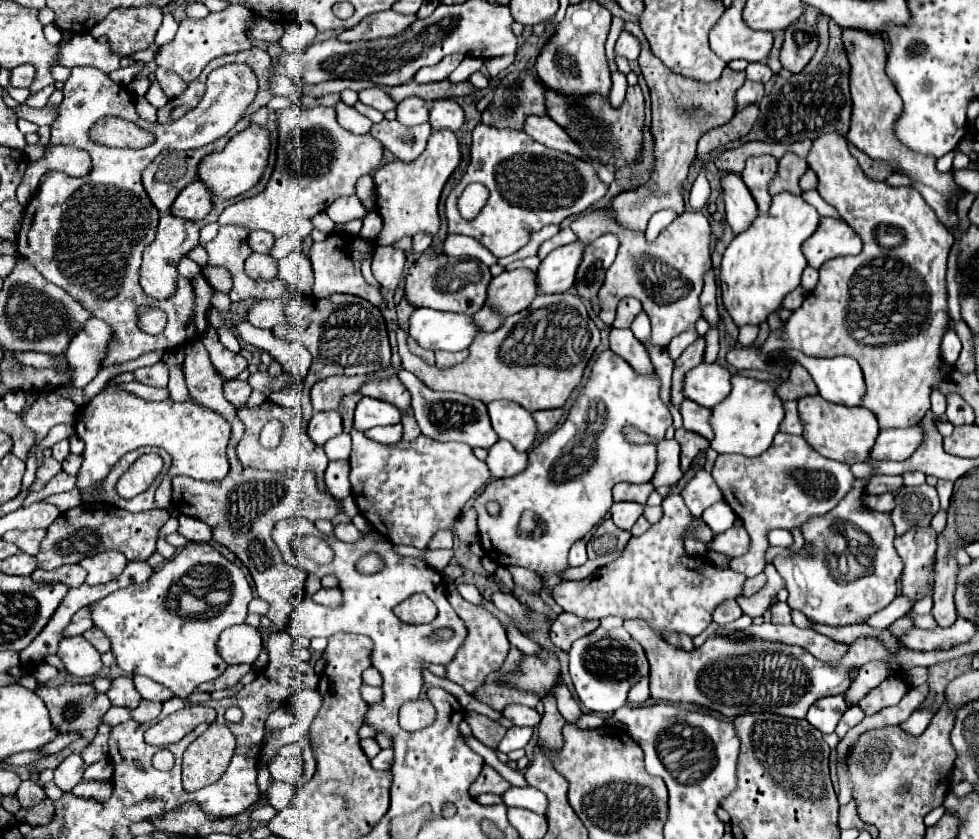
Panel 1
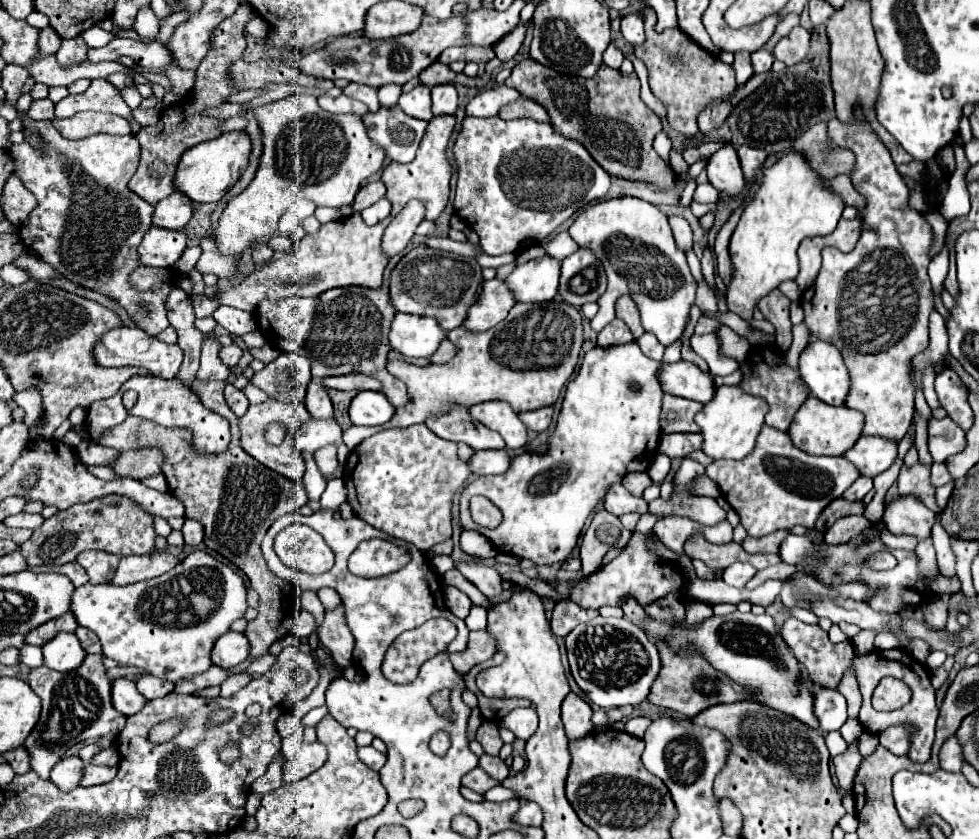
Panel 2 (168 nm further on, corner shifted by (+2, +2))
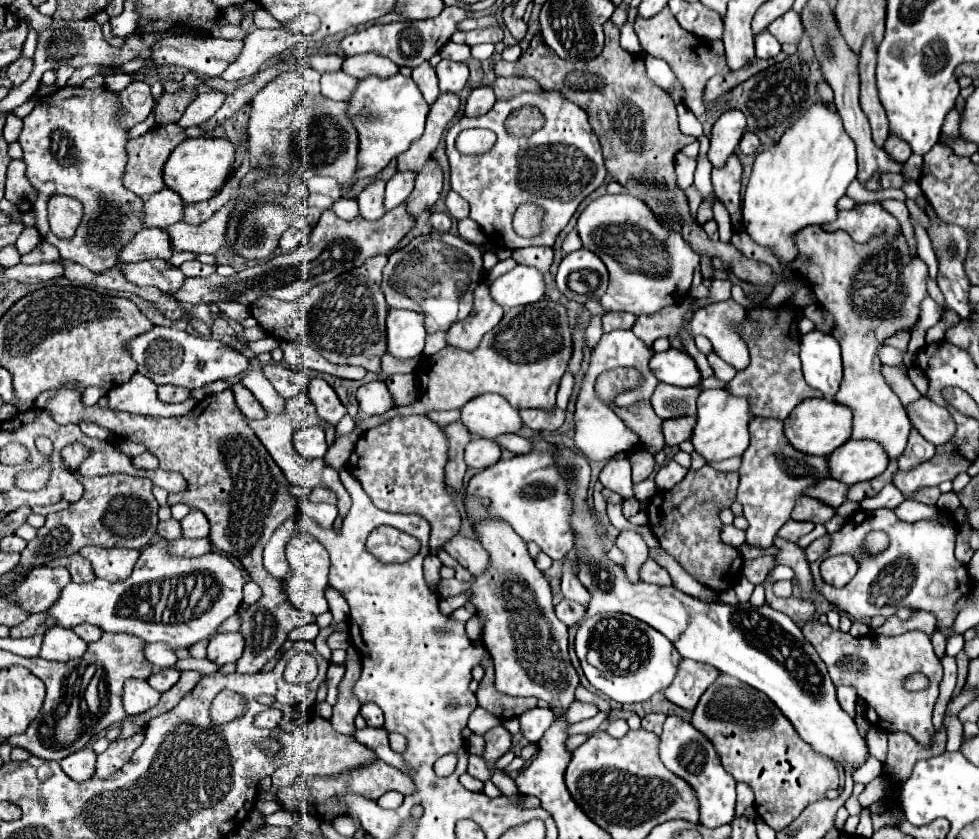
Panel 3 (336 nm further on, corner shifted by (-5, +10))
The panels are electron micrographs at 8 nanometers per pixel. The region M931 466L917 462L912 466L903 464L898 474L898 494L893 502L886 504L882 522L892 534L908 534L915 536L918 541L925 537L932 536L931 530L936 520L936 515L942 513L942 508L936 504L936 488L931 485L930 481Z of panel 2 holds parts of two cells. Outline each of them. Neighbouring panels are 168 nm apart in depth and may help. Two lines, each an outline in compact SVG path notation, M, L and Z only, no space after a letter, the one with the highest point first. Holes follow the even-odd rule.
M917 462L912 466L903 464L898 474L898 494L899 495L916 495L917 498L924 501L925 506L930 508L935 515L942 513L942 508L936 504L936 488L931 485L930 481L931 466Z
M899 495L893 502L886 504L882 522L892 534L908 534L915 536L918 541L925 537L932 536L931 530L936 520L935 512L925 506L924 501L917 498L916 495Z

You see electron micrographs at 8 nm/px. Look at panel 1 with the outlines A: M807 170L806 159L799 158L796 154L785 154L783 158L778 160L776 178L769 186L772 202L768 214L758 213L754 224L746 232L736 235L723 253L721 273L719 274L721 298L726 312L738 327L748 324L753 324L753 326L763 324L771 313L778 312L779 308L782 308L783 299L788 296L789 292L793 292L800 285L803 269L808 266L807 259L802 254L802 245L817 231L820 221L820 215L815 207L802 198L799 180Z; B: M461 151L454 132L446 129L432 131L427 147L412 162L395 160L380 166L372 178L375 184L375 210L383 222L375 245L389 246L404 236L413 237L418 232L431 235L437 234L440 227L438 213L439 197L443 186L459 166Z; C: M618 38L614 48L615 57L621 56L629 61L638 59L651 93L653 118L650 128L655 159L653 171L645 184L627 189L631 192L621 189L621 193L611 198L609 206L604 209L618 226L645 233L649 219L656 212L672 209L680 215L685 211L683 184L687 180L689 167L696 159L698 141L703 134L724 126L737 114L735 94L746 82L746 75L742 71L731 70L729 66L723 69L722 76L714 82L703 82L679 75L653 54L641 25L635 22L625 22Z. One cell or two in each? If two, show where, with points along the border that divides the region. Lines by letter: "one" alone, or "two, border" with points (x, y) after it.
A: two, border (772, 196), (786, 191), (801, 197)
B: one
C: two, border (623, 31), (628, 31), (639, 43), (638, 58)

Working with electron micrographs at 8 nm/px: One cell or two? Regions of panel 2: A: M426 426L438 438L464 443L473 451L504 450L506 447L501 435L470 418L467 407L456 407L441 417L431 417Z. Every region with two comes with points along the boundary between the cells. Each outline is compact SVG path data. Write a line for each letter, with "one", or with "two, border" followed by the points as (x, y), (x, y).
A: one

